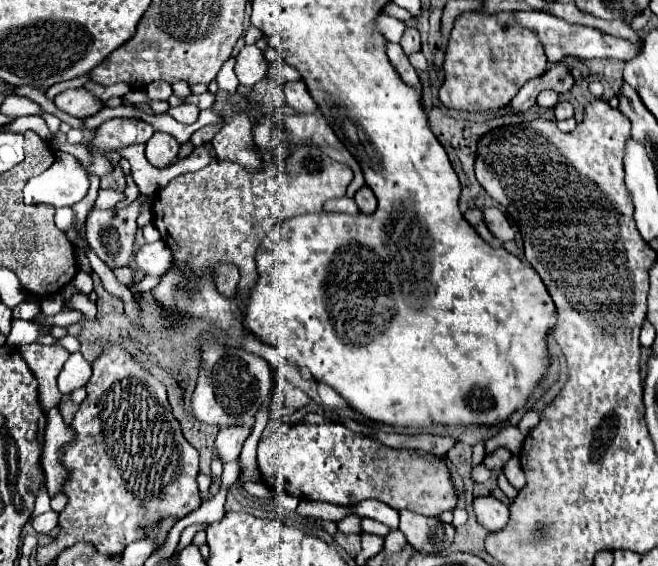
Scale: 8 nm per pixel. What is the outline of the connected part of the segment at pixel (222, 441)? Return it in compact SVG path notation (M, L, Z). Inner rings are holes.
M243 426L221 428L217 434L217 440L215 440L215 452L221 456L223 462L231 462L231 460L239 458L241 446L249 434L251 434L251 428L243 428Z

